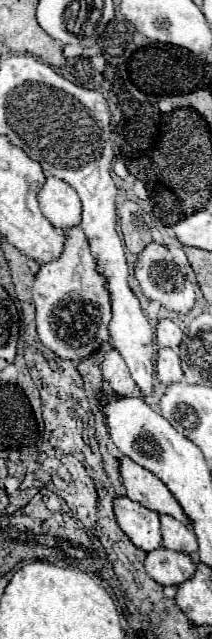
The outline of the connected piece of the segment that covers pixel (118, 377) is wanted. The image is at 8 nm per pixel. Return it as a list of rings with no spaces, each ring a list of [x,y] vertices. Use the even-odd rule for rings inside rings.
[[[110,350],[102,362],[104,382],[116,396],[132,396],[136,392],[136,382],[132,380],[128,366],[116,350]]]

